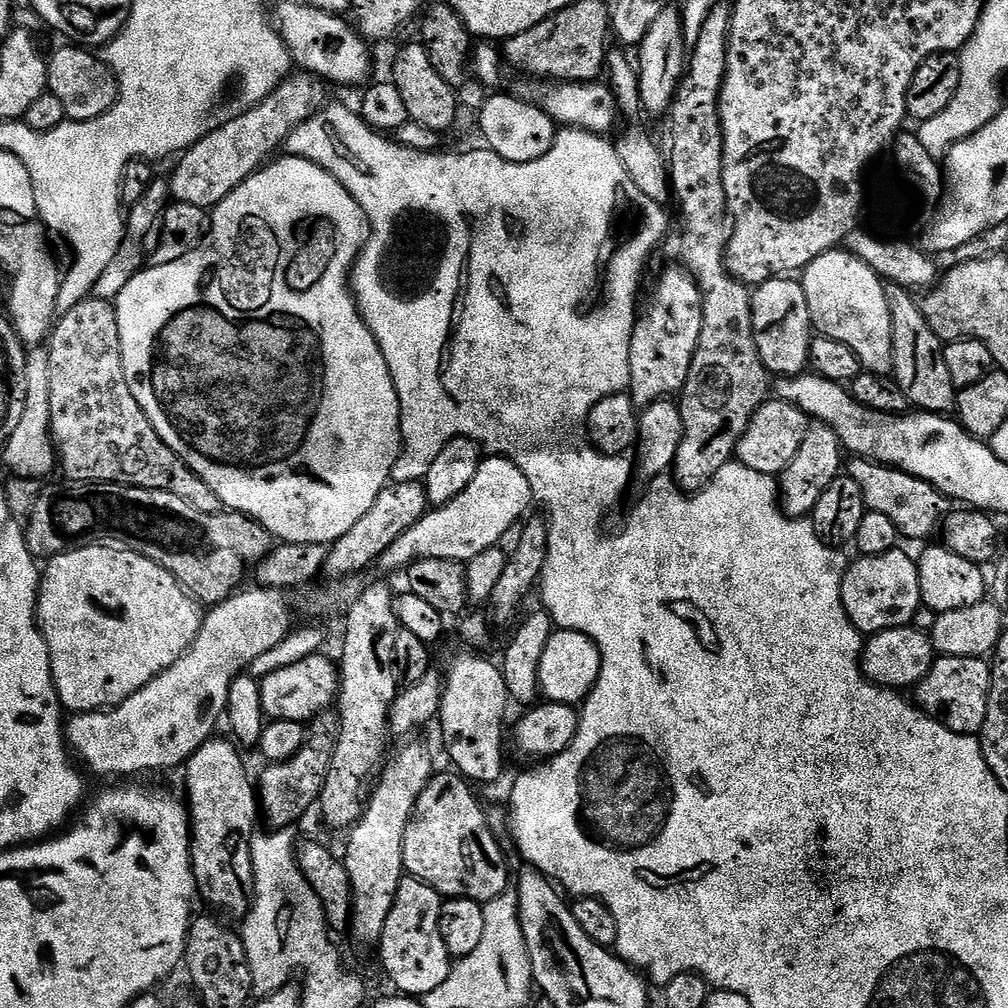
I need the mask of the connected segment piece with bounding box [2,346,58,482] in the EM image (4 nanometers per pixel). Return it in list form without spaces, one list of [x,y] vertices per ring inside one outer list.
[[[36,346],[28,352],[26,362],[26,406],[14,434],[2,446],[4,464],[13,477],[47,481],[51,472],[57,471],[56,449],[52,447],[50,426],[50,366],[48,354],[43,347]]]

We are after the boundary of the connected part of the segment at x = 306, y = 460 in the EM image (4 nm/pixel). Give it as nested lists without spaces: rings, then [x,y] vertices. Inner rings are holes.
[[[284,154],[273,159],[267,166],[261,167],[260,171],[254,173],[250,178],[243,180],[221,204],[211,209],[210,231],[197,248],[190,250],[190,254],[178,258],[178,262],[170,262],[170,266],[145,267],[143,272],[130,278],[130,282],[126,282],[126,290],[122,290],[122,294],[118,294],[118,298],[114,301],[118,318],[120,357],[122,358],[122,370],[126,374],[126,386],[130,386],[130,394],[134,394],[138,406],[142,406],[146,418],[150,418],[150,426],[154,426],[158,438],[162,438],[162,442],[166,442],[166,446],[170,446],[170,450],[174,450],[174,454],[178,454],[180,461],[194,474],[198,474],[198,478],[202,478],[202,482],[206,482],[206,486],[210,486],[210,490],[214,490],[214,494],[218,494],[221,505],[225,509],[240,512],[243,516],[257,520],[277,541],[285,544],[327,544],[329,546],[335,544],[338,538],[342,538],[342,534],[346,534],[346,530],[350,530],[350,526],[354,526],[354,522],[358,522],[358,518],[362,518],[362,514],[366,514],[366,510],[370,510],[370,506],[374,506],[374,498],[378,498],[378,494],[382,494],[382,490],[393,479],[394,469],[400,457],[402,447],[400,403],[396,387],[392,381],[390,370],[386,366],[386,358],[382,354],[374,334],[361,318],[360,309],[356,306],[355,295],[350,291],[352,265],[356,263],[356,257],[364,249],[368,234],[368,220],[364,217],[362,206],[358,206],[358,202],[346,191],[342,182],[338,182],[326,170],[322,170],[322,166],[318,166],[314,162],[304,160],[301,156]]]

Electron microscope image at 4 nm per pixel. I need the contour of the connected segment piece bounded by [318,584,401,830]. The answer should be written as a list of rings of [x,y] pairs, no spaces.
[[[372,584],[361,591],[359,598],[346,609],[348,617],[344,620],[344,661],[339,661],[340,690],[338,693],[338,711],[340,713],[340,732],[336,735],[334,758],[326,774],[326,786],[320,791],[318,812],[332,828],[351,829],[366,807],[366,788],[364,779],[381,763],[384,743],[390,740],[388,715],[398,691],[398,673],[396,671],[396,643],[400,633],[400,623],[396,617],[394,592],[384,584]]]

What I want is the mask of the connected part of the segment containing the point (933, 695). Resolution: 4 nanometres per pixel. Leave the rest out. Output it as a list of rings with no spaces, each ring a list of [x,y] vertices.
[[[940,656],[933,659],[932,669],[925,680],[915,685],[914,703],[927,716],[963,736],[976,736],[986,722],[986,706],[992,685],[992,670],[984,658],[954,658]]]

